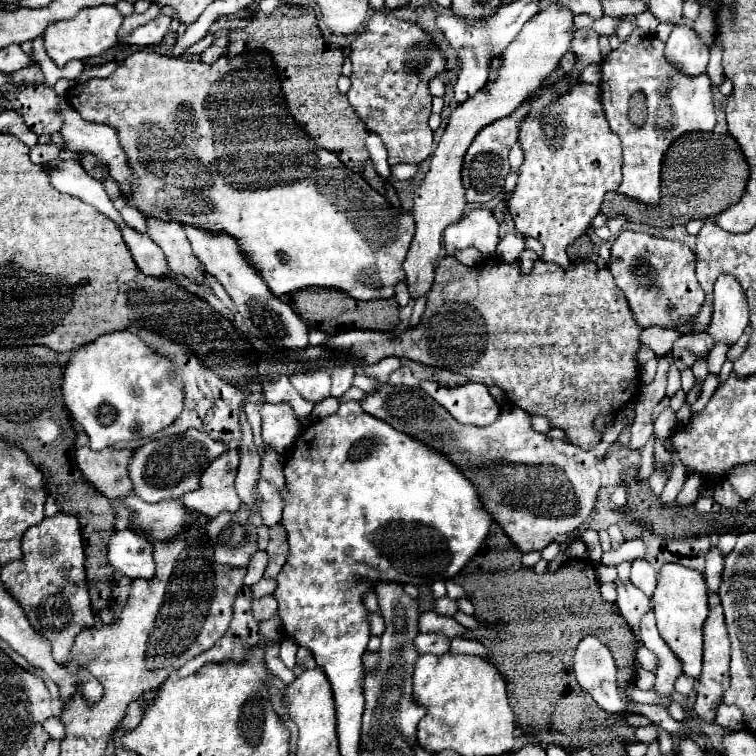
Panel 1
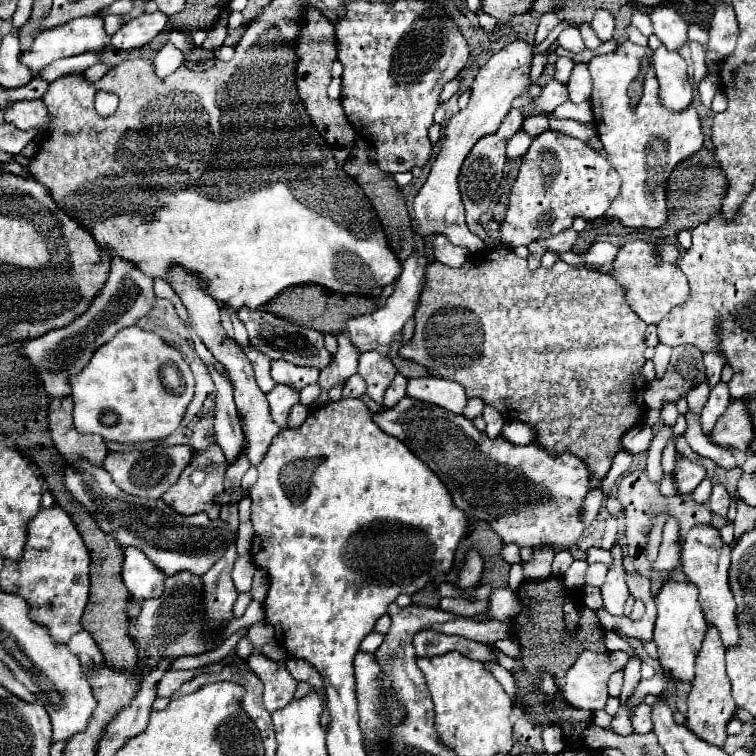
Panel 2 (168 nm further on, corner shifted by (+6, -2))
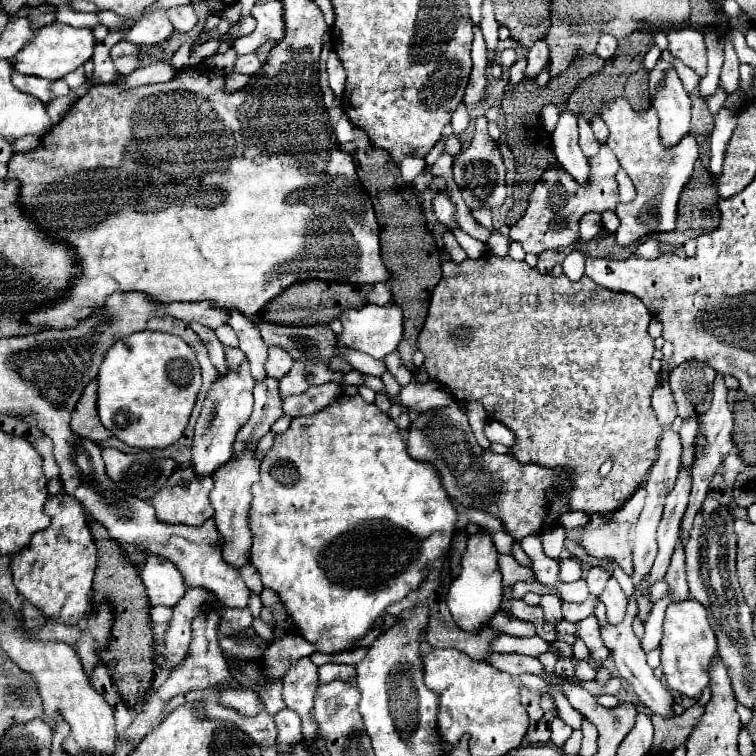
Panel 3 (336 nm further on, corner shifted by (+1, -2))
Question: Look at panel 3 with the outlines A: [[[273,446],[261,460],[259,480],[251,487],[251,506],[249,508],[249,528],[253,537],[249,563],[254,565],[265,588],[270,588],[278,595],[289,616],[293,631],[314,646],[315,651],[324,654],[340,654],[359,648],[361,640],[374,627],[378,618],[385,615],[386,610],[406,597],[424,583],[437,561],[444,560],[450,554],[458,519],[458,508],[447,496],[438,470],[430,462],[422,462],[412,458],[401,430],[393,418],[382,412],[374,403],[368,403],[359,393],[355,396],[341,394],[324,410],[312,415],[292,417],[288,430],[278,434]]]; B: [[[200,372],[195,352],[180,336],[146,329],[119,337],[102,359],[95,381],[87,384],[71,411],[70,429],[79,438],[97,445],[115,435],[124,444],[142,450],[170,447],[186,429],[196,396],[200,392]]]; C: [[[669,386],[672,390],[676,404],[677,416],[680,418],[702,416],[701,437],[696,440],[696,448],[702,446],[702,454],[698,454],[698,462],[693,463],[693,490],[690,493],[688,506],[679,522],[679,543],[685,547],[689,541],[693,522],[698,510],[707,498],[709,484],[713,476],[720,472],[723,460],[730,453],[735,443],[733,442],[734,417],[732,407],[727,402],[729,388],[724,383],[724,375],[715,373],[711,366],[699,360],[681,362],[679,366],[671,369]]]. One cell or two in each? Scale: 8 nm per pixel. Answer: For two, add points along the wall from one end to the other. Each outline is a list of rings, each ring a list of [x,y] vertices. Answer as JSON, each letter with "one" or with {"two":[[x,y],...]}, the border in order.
{"A":"one","B":{"two":[[95,381],[95,407],[98,419],[113,434]]},"C":{"two":[[715,373],[711,384],[710,404],[706,411],[702,413]]}}

